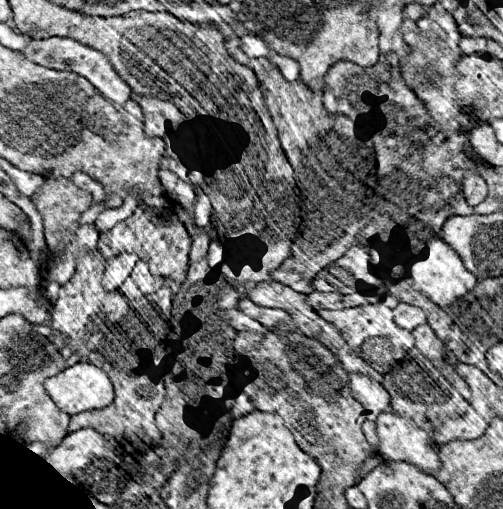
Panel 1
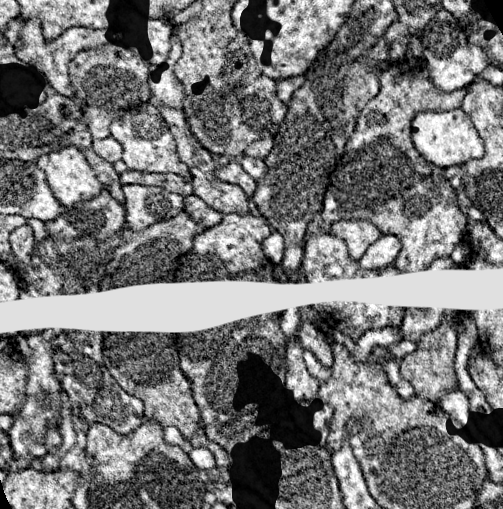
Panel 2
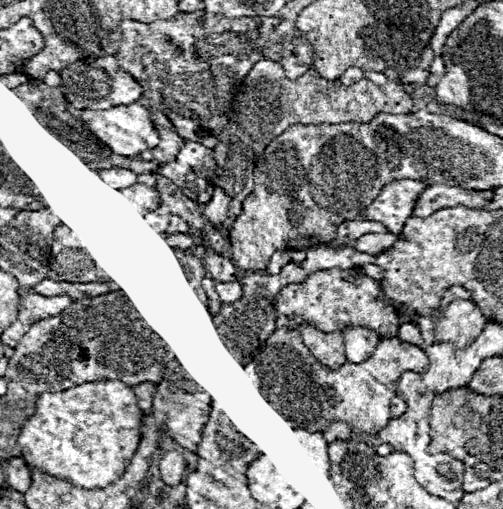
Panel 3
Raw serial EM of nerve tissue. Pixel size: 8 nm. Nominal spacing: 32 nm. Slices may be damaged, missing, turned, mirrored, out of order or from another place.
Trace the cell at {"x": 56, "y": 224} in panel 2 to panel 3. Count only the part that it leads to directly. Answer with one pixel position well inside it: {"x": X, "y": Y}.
{"x": 167, "y": 149}

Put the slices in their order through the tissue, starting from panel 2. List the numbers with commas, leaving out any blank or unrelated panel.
2, 1, 3

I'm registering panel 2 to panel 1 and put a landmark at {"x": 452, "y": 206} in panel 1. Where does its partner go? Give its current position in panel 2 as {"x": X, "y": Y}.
{"x": 46, "y": 231}

